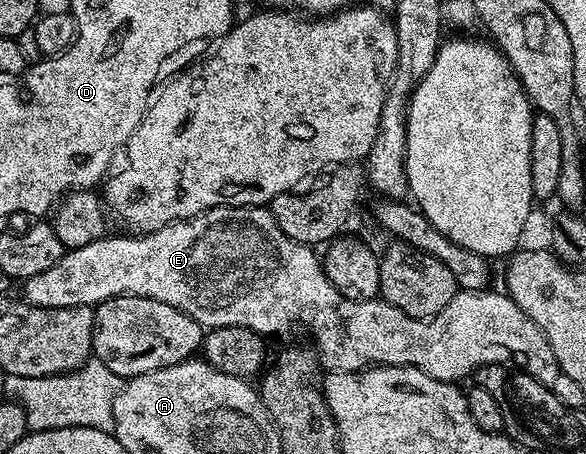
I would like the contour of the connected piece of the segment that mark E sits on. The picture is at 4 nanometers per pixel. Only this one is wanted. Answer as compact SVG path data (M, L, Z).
M219 205L190 218L188 221L176 221L173 225L167 225L153 233L123 236L111 237L111 235L105 235L99 237L94 243L86 243L86 247L67 250L64 257L58 259L58 263L54 263L54 267L49 267L47 271L41 271L40 274L27 278L23 282L23 300L34 307L57 309L58 307L78 307L79 305L95 307L101 301L111 297L145 297L146 299L158 299L162 303L170 303L170 307L178 307L178 311L190 315L199 325L203 325L208 329L249 329L250 332L257 335L280 333L283 331L284 325L292 325L297 321L298 324L305 325L312 332L313 342L311 341L311 344L319 356L319 364L325 370L334 373L359 373L360 370L374 365L409 365L415 369L426 371L426 375L430 375L439 381L460 383L463 382L463 377L471 378L476 370L483 367L483 365L504 365L507 362L506 359L509 353L520 364L517 366L534 379L538 379L538 383L551 387L554 379L558 379L560 374L560 364L548 342L547 335L537 327L534 319L530 319L530 315L526 315L522 311L522 307L518 307L518 303L512 301L507 292L492 293L493 291L488 289L460 289L454 295L454 299L450 299L450 303L446 303L446 307L442 307L442 311L438 311L436 317L427 319L406 315L406 311L394 307L389 301L383 299L373 299L371 301L346 299L346 295L342 295L328 282L328 277L324 274L324 266L317 250L313 246L303 245L294 239L290 239L290 235L286 235L286 231L282 231L278 227L271 208L262 205Z

